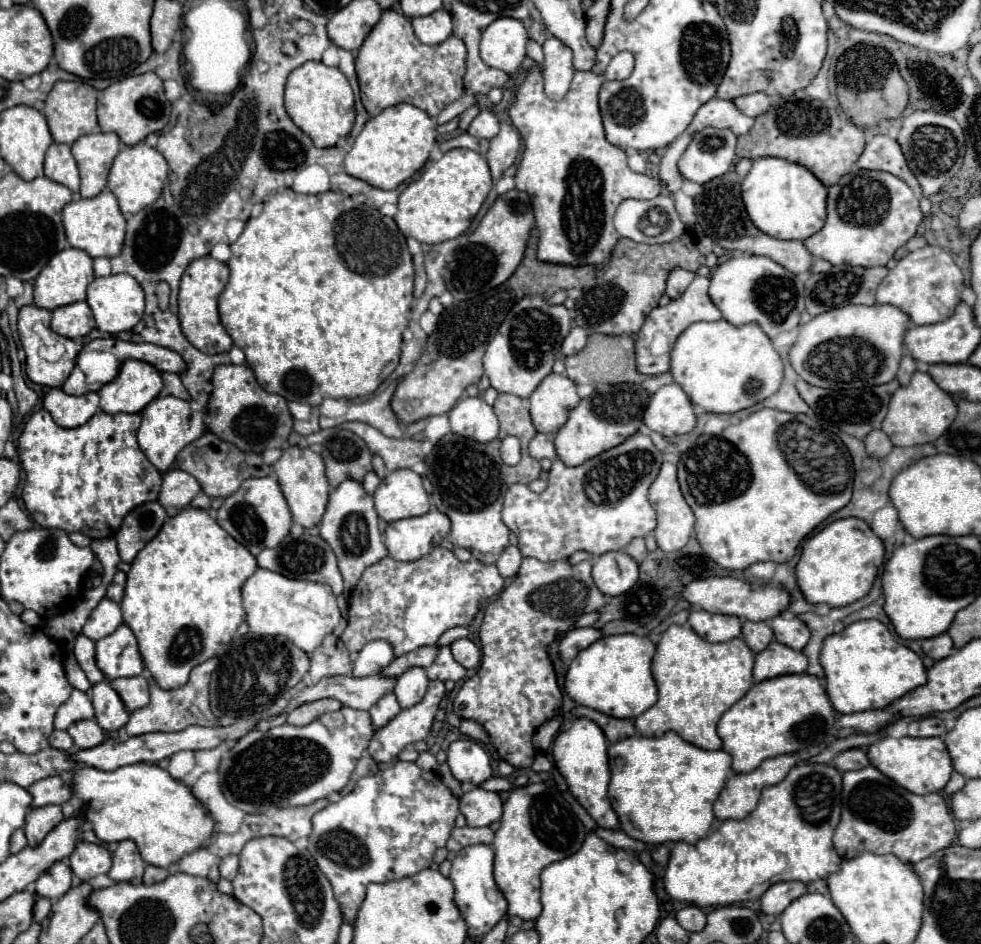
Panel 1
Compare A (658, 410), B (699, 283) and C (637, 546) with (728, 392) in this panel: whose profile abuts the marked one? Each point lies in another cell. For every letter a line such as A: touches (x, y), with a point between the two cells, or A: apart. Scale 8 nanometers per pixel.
A: touches (683, 390)
B: touches (681, 333)
C: apart

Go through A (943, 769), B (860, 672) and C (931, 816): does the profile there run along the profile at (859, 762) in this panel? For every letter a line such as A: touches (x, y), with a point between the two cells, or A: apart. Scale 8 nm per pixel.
A: touches (868, 756)
B: apart
C: touches (856, 769)

